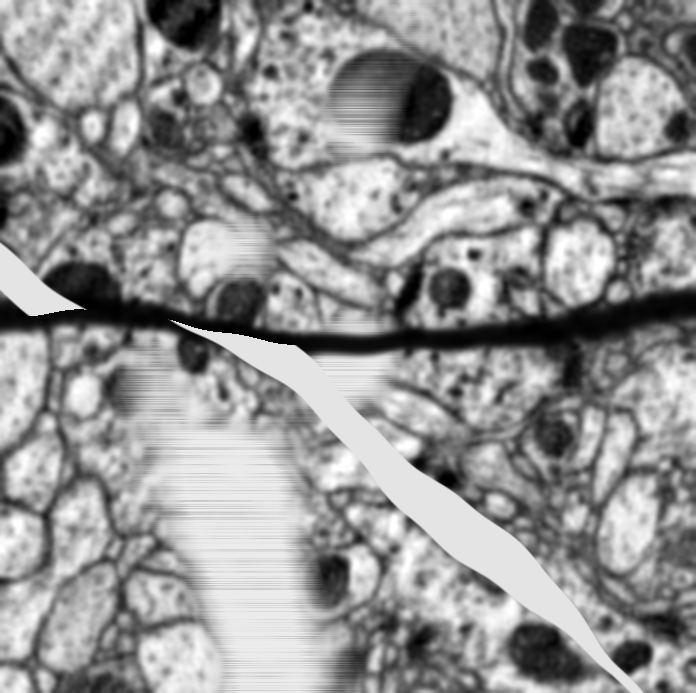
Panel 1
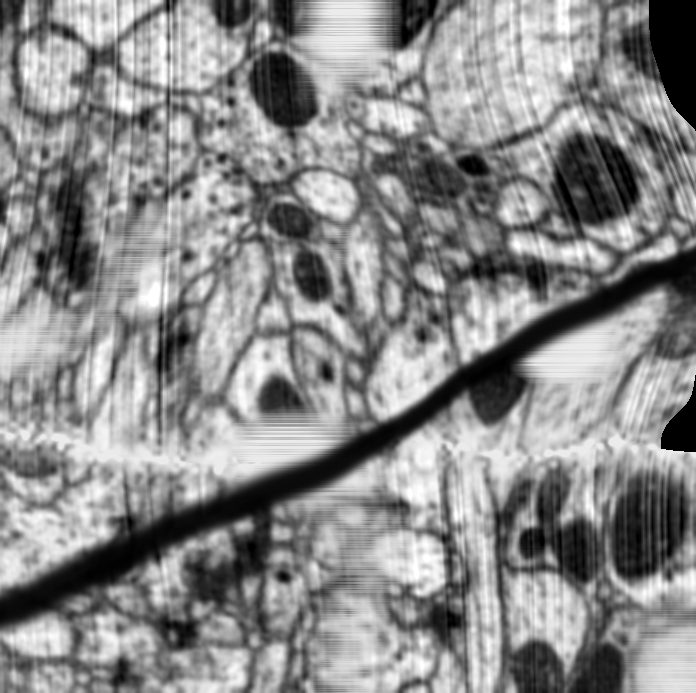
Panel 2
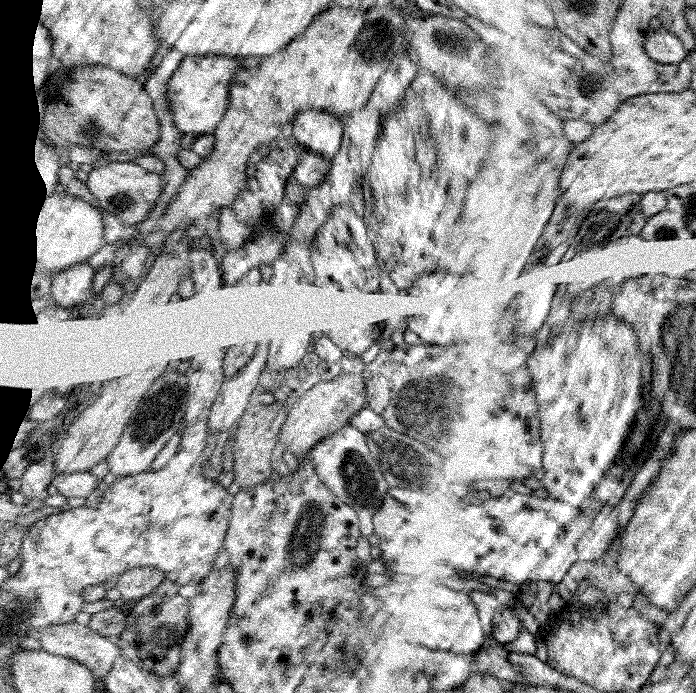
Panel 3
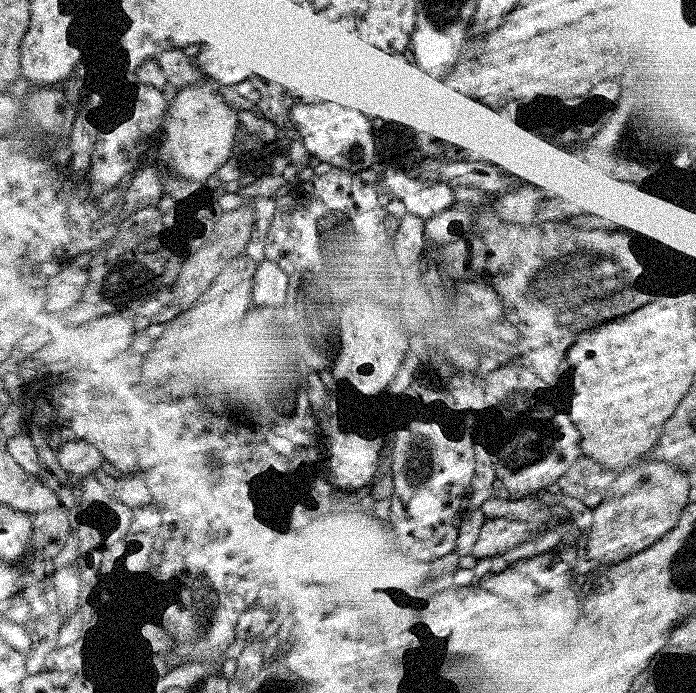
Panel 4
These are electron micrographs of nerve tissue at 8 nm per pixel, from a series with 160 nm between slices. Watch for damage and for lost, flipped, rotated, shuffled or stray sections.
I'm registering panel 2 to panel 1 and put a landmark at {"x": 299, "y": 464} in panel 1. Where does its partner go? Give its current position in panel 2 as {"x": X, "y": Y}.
{"x": 113, "y": 411}

